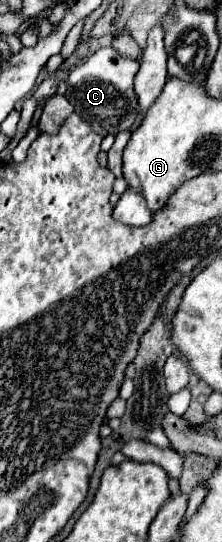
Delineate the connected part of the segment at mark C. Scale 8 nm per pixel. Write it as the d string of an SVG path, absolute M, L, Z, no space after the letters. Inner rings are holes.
M105 47L95 51L87 57L85 63L79 63L67 79L67 93L65 97L71 101L75 113L83 117L97 133L101 135L117 135L119 131L131 131L135 127L137 105L135 105L135 91L133 79L139 69L139 61L127 59L117 55L115 49Z

